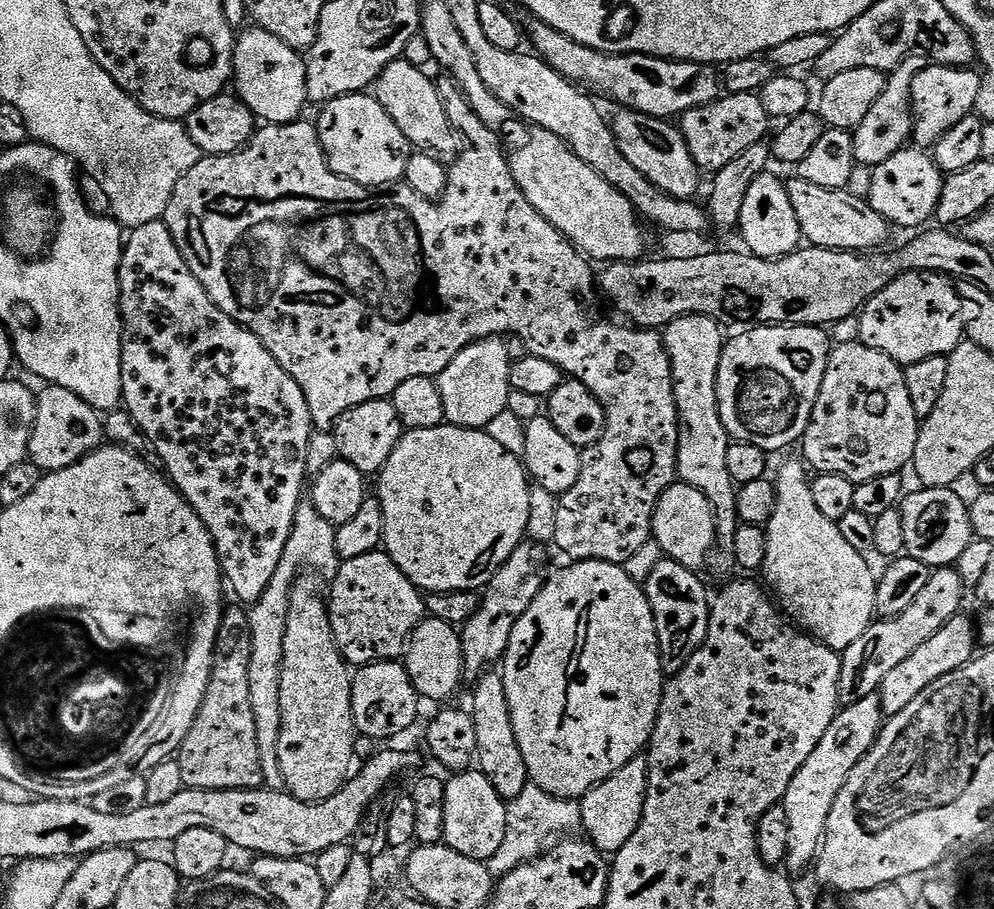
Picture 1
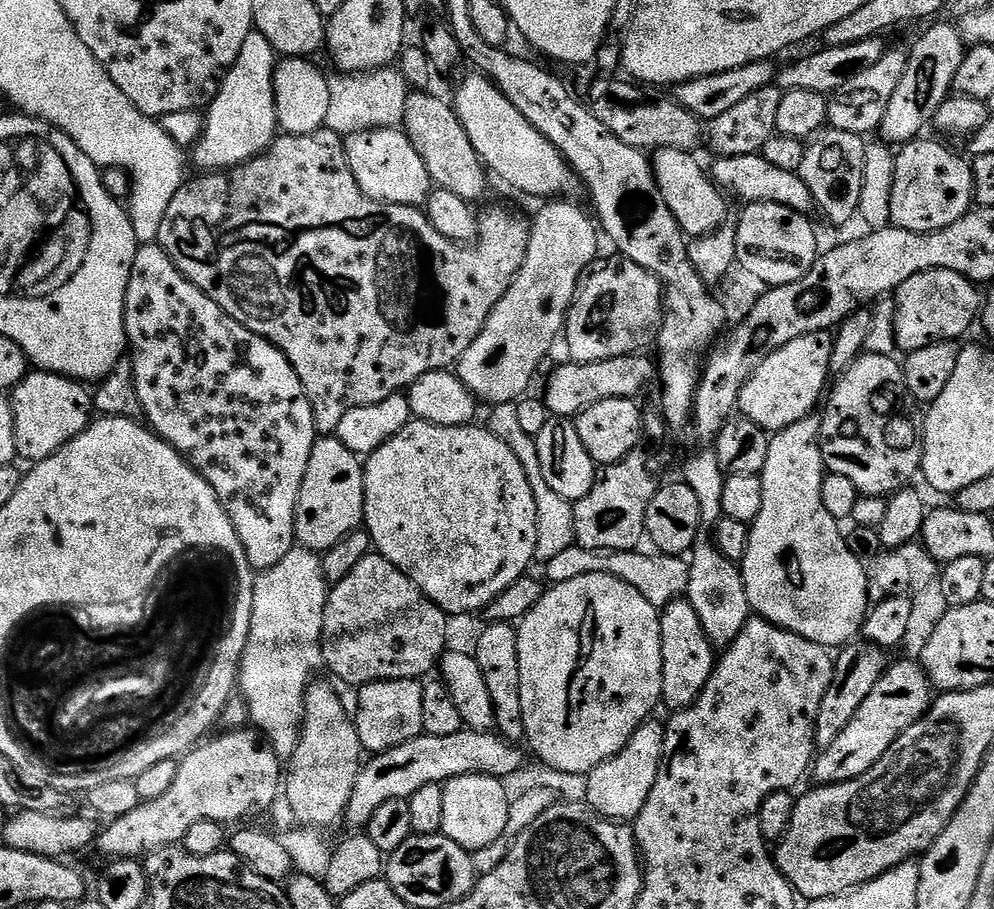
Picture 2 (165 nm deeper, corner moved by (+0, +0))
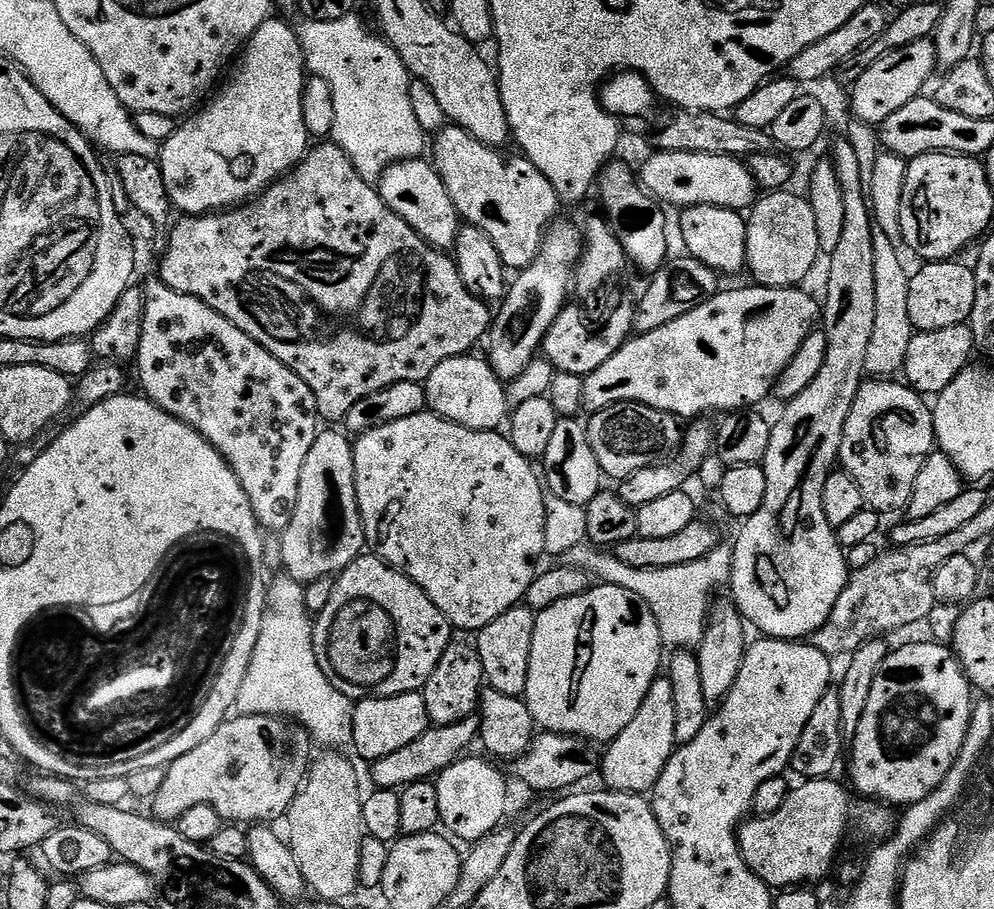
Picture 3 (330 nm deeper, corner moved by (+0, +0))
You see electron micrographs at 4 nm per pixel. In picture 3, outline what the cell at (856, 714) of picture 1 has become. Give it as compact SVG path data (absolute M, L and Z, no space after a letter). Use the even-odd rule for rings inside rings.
M933 642L931 644L902 646L901 649L896 651L889 651L887 658L882 662L882 666L874 678L874 686L870 686L870 698L866 702L866 710L862 714L862 722L858 722L858 730L850 737L853 784L851 784L851 787L855 789L857 793L860 791L861 794L864 795L861 797L875 798L877 801L883 802L888 806L893 806L892 804L907 806L914 802L922 802L922 800L931 794L931 792L940 785L942 780L950 774L950 768L954 766L956 759L959 756L959 751L962 750L964 743L966 742L966 732L972 721L973 707L974 689L972 685L970 685L963 667L951 647L946 646L946 648L943 648L943 646L940 645L940 642Z

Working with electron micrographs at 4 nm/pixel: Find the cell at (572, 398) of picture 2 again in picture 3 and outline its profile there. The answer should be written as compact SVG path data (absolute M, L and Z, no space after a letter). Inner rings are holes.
M751 286L752 288L732 288L729 292L720 290L715 296L712 296L702 305L697 306L694 310L690 310L688 314L682 314L680 318L675 318L672 322L667 322L664 326L659 326L656 330L650 330L649 333L633 335L624 345L620 347L610 358L606 358L606 362L602 362L602 366L598 366L598 370L594 370L588 376L584 377L584 408L589 413L600 412L603 408L609 408L615 404L645 404L659 412L669 412L671 416L677 418L704 418L708 412L720 412L719 414L731 414L741 410L752 410L769 395L773 395L776 384L780 377L783 376L785 370L792 365L793 358L798 354L798 350L802 346L804 339L814 331L812 324L821 319L822 308L816 300L808 292L803 292L803 287L794 288L766 288L763 286Z

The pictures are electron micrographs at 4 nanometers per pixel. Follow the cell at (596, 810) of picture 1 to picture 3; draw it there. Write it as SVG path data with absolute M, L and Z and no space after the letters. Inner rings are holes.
M657 678L650 686L646 699L642 702L642 707L638 709L638 714L634 714L630 726L626 726L626 730L622 730L622 734L618 734L618 738L611 740L607 745L608 753L606 751L603 753L602 773L605 789L613 792L634 792L637 794L648 794L655 789L662 770L670 762L673 752L678 747L674 738L675 716L674 686L667 678Z

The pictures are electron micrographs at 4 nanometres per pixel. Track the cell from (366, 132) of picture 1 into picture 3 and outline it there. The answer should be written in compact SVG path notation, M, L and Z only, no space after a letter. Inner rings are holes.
M427 159L399 160L397 164L392 164L380 175L378 191L386 206L407 222L428 243L429 248L455 249L456 235L462 227L460 214L454 202L450 202L450 194L446 194L442 178Z

